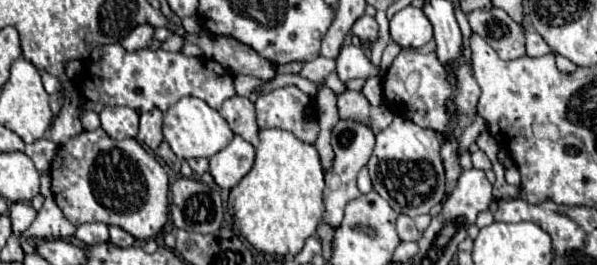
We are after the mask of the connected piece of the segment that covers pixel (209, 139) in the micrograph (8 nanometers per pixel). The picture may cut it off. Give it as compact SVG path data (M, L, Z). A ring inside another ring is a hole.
M193 96L181 98L177 104L173 104L165 112L163 136L179 160L211 158L213 154L223 150L233 140L233 132L231 132L227 120L217 110L209 108L207 102L203 102L201 98L193 98Z

